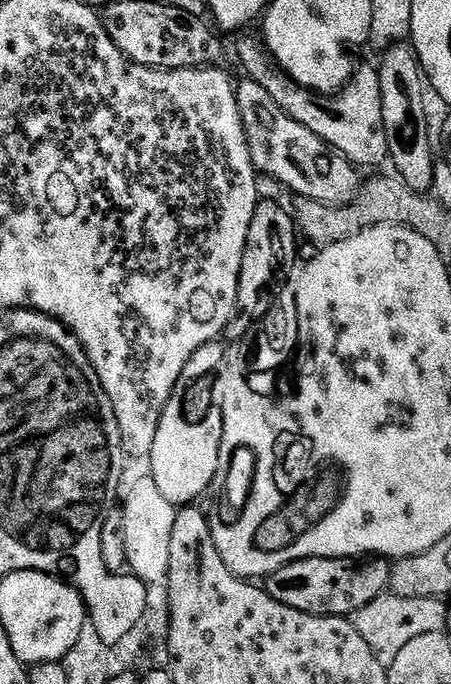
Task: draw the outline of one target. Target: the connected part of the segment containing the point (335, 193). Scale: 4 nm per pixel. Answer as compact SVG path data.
M247 78L241 81L235 85L238 114L242 118L242 130L257 173L282 182L282 186L302 198L340 202L343 196L350 195L356 188L357 172L352 161L332 151L327 142L312 130L306 130L302 122L294 122L294 118L283 112L258 82Z

